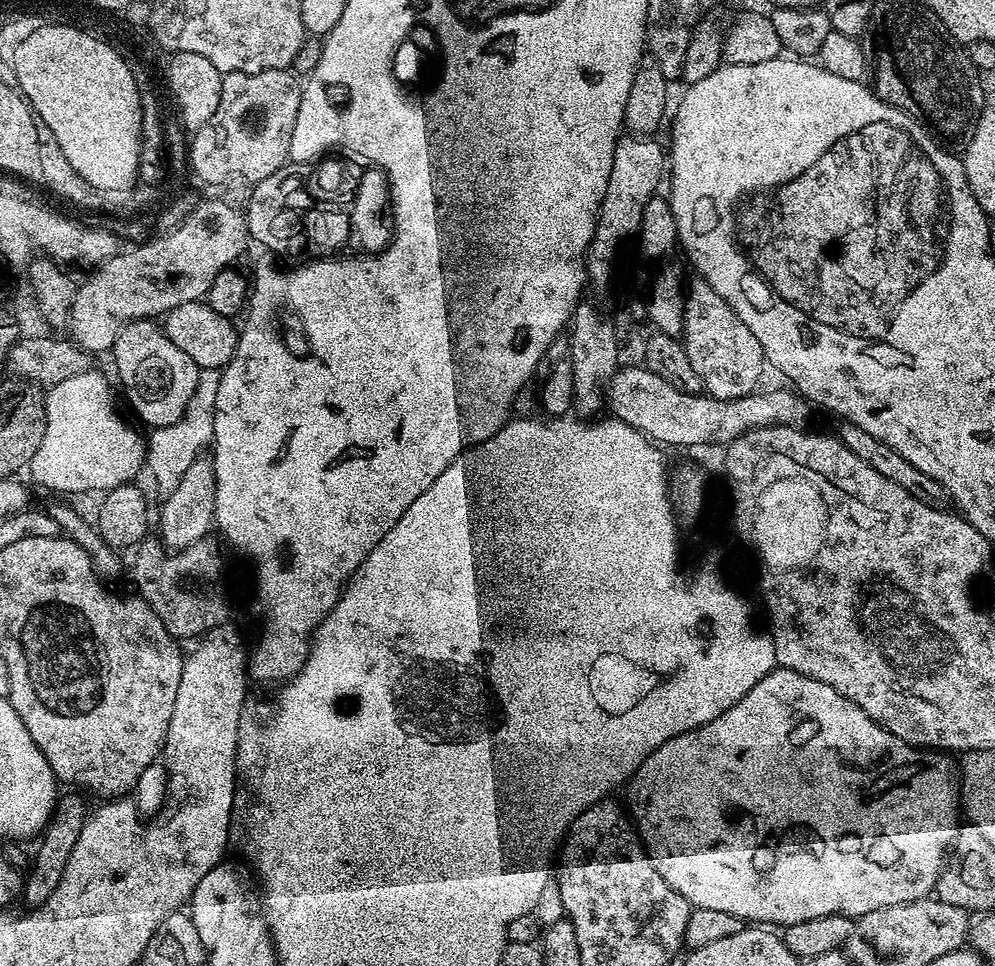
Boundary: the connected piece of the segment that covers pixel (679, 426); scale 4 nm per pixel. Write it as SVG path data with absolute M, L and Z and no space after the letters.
M647 366L621 367L608 381L606 389L606 408L615 419L626 422L637 432L644 433L649 440L660 444L681 444L684 448L696 448L699 444L720 444L727 446L733 440L738 439L755 428L765 428L771 424L791 424L793 426L803 425L804 419L808 416L809 401L795 391L787 392L784 388L776 388L773 392L757 390L733 400L719 400L707 394L696 392L685 392L682 388L670 386L666 378L658 378Z

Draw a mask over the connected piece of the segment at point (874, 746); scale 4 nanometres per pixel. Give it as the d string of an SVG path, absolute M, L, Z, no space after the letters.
M777 666L773 668L770 674L766 674L766 678L762 678L762 682L758 682L758 686L754 686L754 690L750 690L750 694L746 694L741 700L734 702L734 706L730 706L730 710L726 710L718 718L714 718L694 730L683 732L666 742L662 742L662 746L654 749L646 758L646 762L642 762L642 766L638 766L638 770L632 775L632 779L627 781L628 800L626 799L626 808L632 817L633 824L636 825L636 831L640 833L640 838L644 842L644 849L648 851L649 858L654 862L654 866L658 870L658 874L662 874L662 878L666 878L668 885L678 894L682 894L682 898L686 898L693 908L722 910L726 914L734 914L746 922L755 922L760 926L777 926L776 924L787 926L794 922L807 922L809 918L822 918L826 914L857 918L870 913L870 911L922 900L925 897L931 897L935 893L936 883L940 877L940 871L944 868L945 861L947 861L950 845L956 840L957 831L962 823L962 784L958 779L957 765L955 768L951 764L952 760L953 757L948 754L945 755L943 751L928 751L915 748L913 744L902 742L902 738L890 734L881 724L871 720L866 714L866 710L854 706L854 702L850 702L850 698L838 694L838 690L826 686L826 682L818 682L814 678L806 678L806 674L798 674L789 668Z

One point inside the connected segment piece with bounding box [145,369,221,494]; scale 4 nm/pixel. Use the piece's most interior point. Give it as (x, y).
(169, 450)

